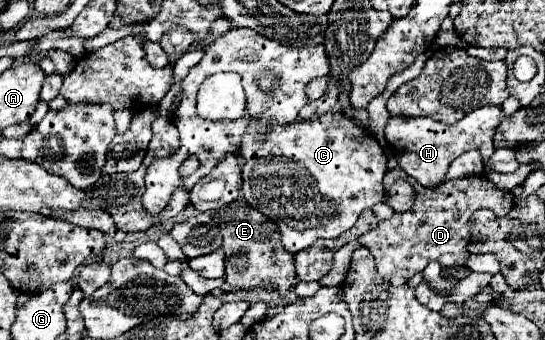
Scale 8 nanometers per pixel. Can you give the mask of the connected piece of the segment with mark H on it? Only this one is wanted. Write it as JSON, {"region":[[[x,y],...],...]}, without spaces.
{"region":[[[484,106],[478,108],[474,112],[470,112],[468,116],[464,116],[458,124],[454,126],[446,126],[442,122],[436,122],[432,118],[390,118],[388,126],[386,126],[386,140],[400,164],[400,168],[416,178],[422,186],[426,188],[434,188],[440,186],[446,180],[446,172],[452,164],[452,160],[456,160],[460,154],[468,152],[468,150],[480,150],[482,154],[482,162],[486,164],[494,152],[494,132],[502,122],[502,108],[500,106]]]}

